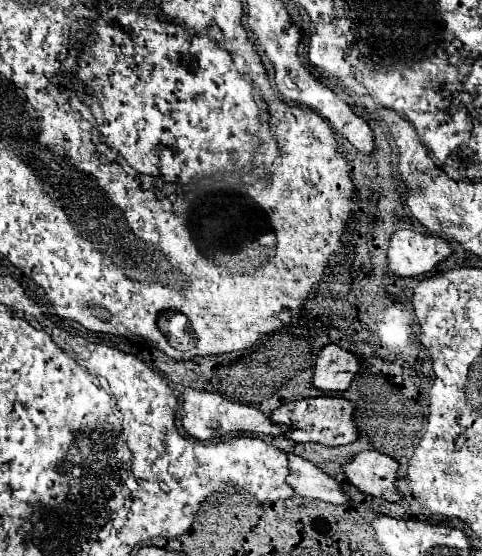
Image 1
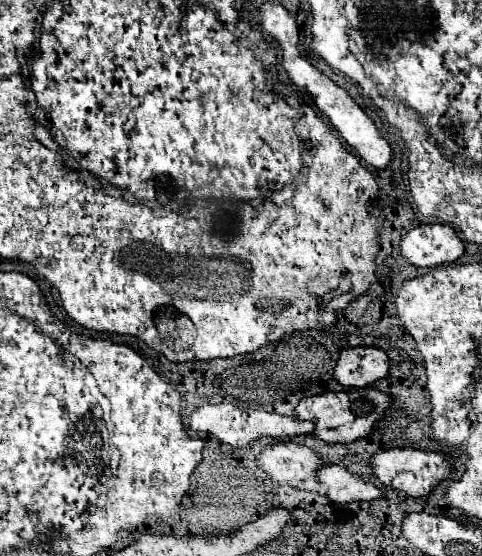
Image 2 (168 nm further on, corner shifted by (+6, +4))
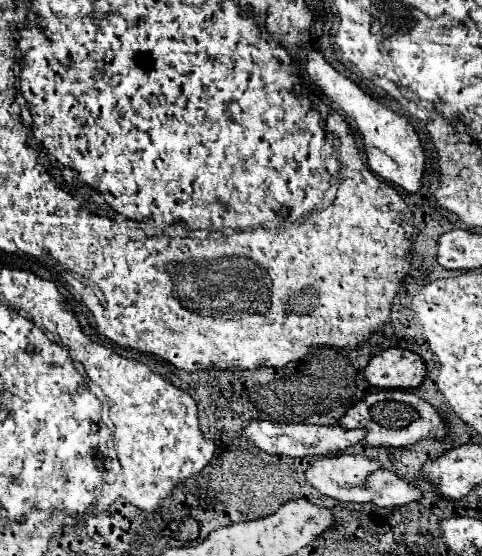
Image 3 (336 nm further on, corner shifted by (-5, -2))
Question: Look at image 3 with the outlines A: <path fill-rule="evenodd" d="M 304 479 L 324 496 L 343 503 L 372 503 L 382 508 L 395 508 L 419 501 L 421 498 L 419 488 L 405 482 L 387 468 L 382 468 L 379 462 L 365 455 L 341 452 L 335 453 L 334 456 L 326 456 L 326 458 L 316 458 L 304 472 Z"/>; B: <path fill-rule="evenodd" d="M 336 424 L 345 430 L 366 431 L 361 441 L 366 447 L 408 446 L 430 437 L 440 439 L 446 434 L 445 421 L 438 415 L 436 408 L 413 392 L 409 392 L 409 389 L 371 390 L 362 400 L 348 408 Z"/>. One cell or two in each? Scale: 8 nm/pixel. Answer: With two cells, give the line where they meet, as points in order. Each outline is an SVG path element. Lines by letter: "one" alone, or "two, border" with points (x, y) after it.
A: two, border (381, 468), (376, 469), (362, 483), (374, 494), (370, 500), (371, 502)
B: one

